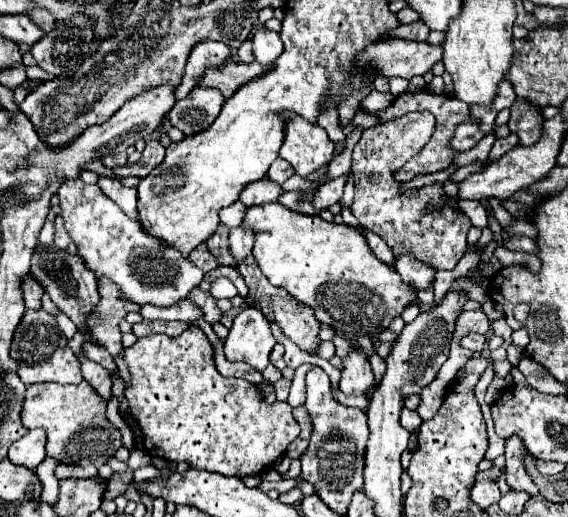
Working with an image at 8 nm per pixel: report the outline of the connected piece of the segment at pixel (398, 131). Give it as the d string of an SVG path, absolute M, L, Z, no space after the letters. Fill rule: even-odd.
M410 112L396 120L364 130L352 154L356 196L350 210L366 230L372 230L380 238L384 238L384 242L394 250L396 256L410 252L428 266L456 266L458 260L464 256L466 232L472 226L468 216L462 212L454 212L450 206L444 206L444 212L424 214L422 208L426 204L446 204L442 184L422 186L420 190L410 190L400 196L400 182L394 180L394 170L402 168L406 160L416 156L426 146L432 134L434 116L430 112Z

